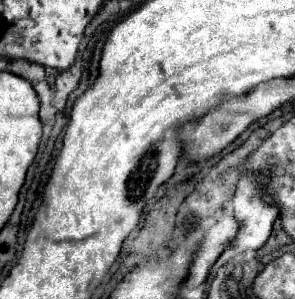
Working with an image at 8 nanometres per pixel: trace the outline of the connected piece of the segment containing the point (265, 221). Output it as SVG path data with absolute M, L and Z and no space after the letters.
M242 176L240 182L238 182L238 188L236 188L236 194L234 194L234 216L236 216L236 220L240 220L240 230L232 240L232 246L238 252L260 250L266 244L266 240L272 232L272 224L278 216L276 206L262 202L262 190L260 188L262 188L262 184L256 182L254 176Z

